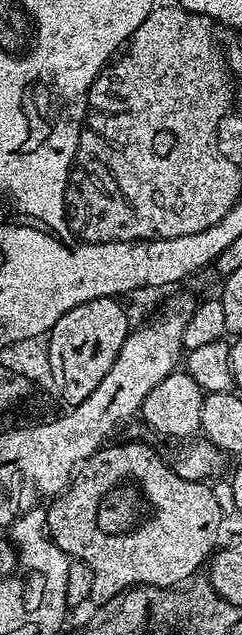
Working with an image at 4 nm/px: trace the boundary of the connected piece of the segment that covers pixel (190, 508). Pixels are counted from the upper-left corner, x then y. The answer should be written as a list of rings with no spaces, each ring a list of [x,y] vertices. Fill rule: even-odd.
[[[136,478],[136,498],[122,498],[116,502],[108,500],[106,506],[110,506],[110,508],[104,508],[104,512],[106,512],[104,516],[112,518],[112,520],[106,522],[106,518],[104,518],[104,524],[106,526],[114,524],[112,530],[104,530],[104,532],[108,532],[108,536],[112,536],[110,532],[114,532],[114,538],[122,538],[120,534],[116,534],[116,530],[128,526],[128,520],[132,520],[138,526],[138,536],[134,542],[136,546],[120,544],[120,550],[116,546],[100,542],[102,540],[100,536],[104,536],[104,534],[100,534],[100,524],[96,524],[98,530],[94,530],[94,526],[90,526],[90,524],[80,524],[80,520],[84,516],[80,516],[80,518],[76,516],[76,522],[74,522],[72,514],[56,512],[56,506],[53,503],[45,509],[46,530],[54,544],[60,546],[60,550],[64,550],[67,556],[75,560],[83,560],[88,562],[88,566],[92,566],[94,581],[90,600],[95,605],[100,605],[136,584],[151,584],[161,588],[180,585],[210,560],[216,548],[214,543],[218,540],[218,531],[221,530],[222,523],[224,523],[224,517],[211,485],[200,480],[185,480],[184,486],[180,488],[178,504],[176,506],[172,506],[172,504],[174,502],[170,498],[166,498],[166,506],[160,508],[162,514],[158,514],[144,488],[144,482],[140,478]],[[118,506],[122,508],[122,514],[126,516],[126,520],[120,520],[120,522],[114,520],[112,514],[114,514],[114,508],[118,508]]]

